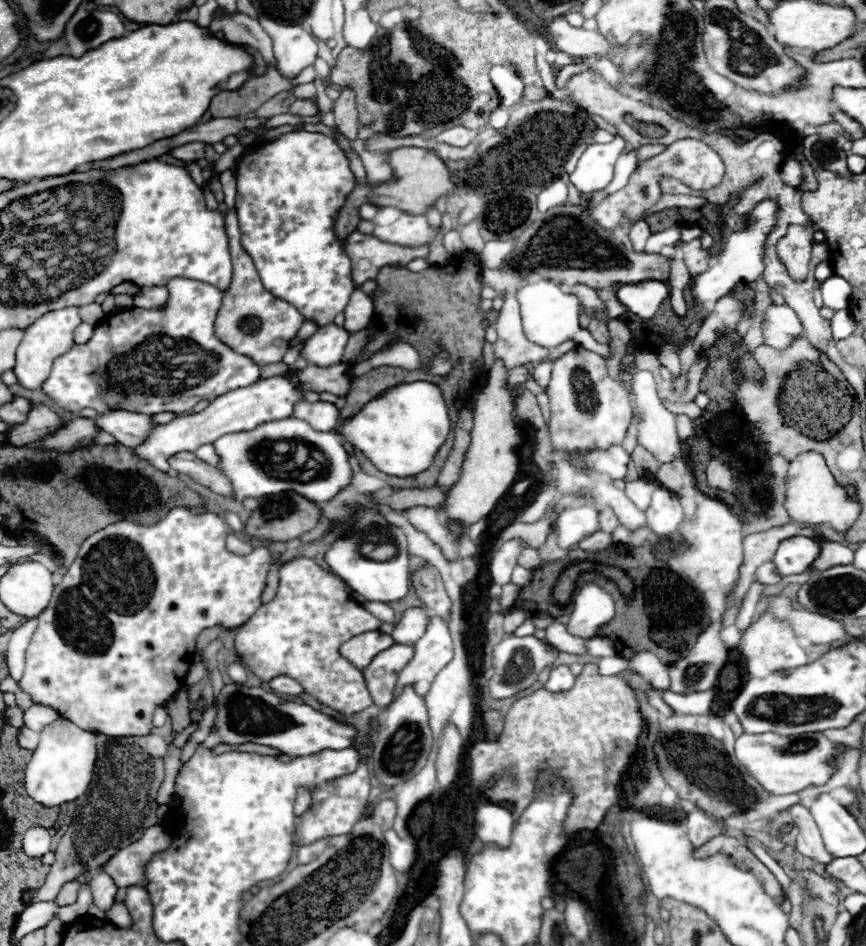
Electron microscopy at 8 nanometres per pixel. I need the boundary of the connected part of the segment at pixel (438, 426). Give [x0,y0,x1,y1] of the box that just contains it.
[294,382,450,478]

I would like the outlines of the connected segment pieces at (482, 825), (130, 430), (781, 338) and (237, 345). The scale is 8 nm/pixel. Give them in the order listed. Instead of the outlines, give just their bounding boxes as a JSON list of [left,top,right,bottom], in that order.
[[474,796,514,846],[94,410,154,448],[764,304,804,350],[214,210,304,364]]

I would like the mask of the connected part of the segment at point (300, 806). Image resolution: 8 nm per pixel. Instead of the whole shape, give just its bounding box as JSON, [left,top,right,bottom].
[294,788,310,814]

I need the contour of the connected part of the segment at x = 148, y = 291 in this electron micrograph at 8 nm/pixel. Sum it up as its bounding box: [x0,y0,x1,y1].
[134,286,168,308]

